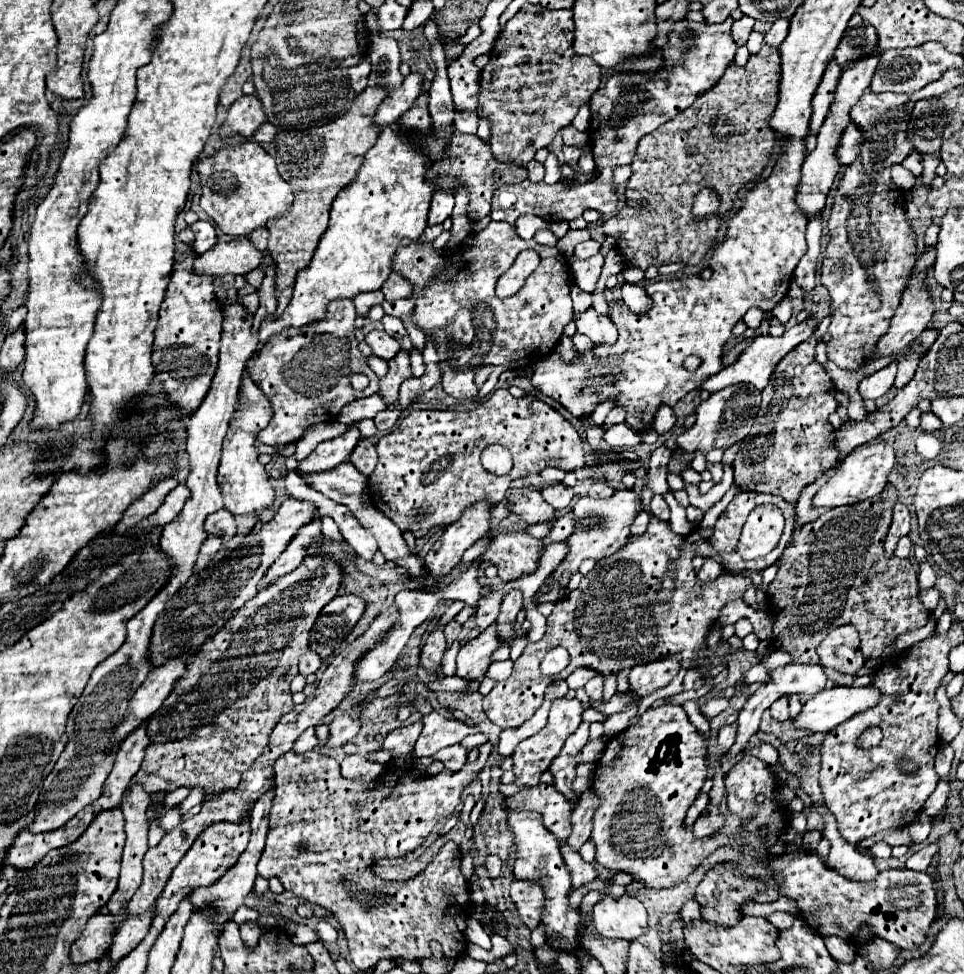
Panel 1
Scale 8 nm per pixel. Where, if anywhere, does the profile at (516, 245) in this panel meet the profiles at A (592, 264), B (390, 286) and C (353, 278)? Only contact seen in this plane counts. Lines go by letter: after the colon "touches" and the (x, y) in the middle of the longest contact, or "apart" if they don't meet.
A: touches (568, 267)
B: touches (407, 280)
C: touches (398, 250)

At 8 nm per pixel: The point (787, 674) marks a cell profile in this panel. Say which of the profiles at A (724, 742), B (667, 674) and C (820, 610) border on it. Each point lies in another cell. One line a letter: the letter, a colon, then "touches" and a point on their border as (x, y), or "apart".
A: touches (735, 737)
B: apart
C: touches (806, 664)

